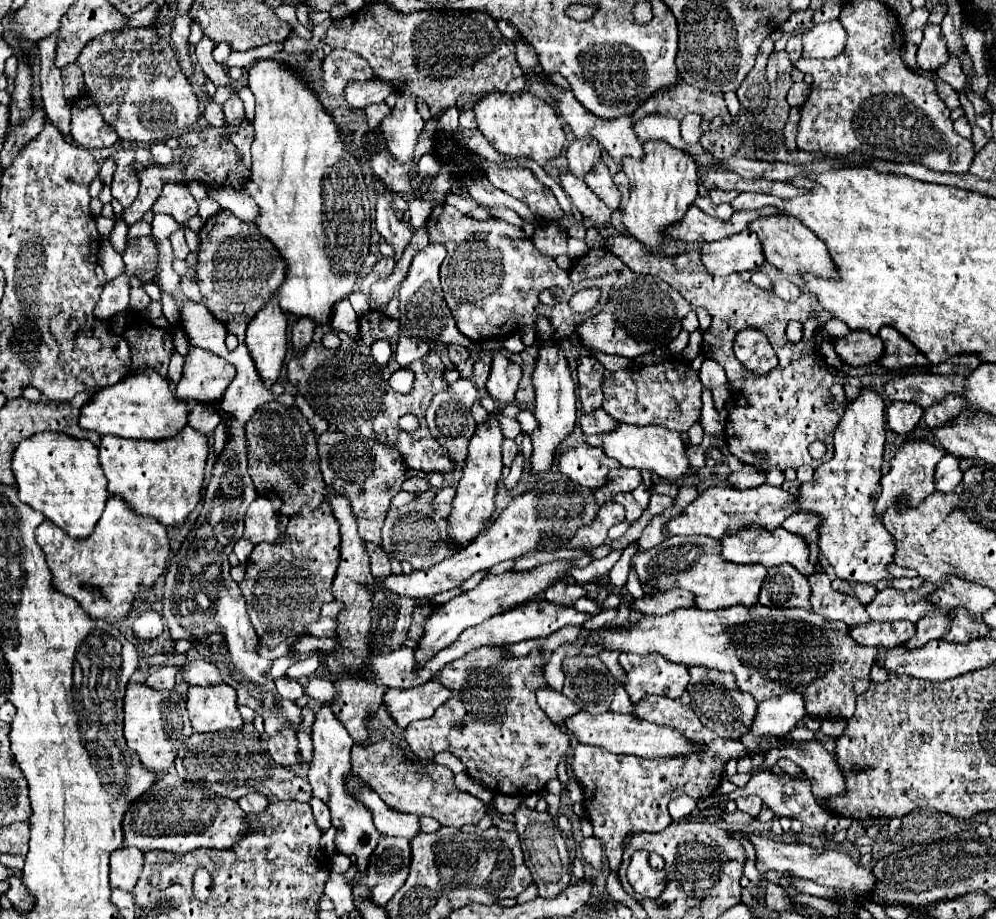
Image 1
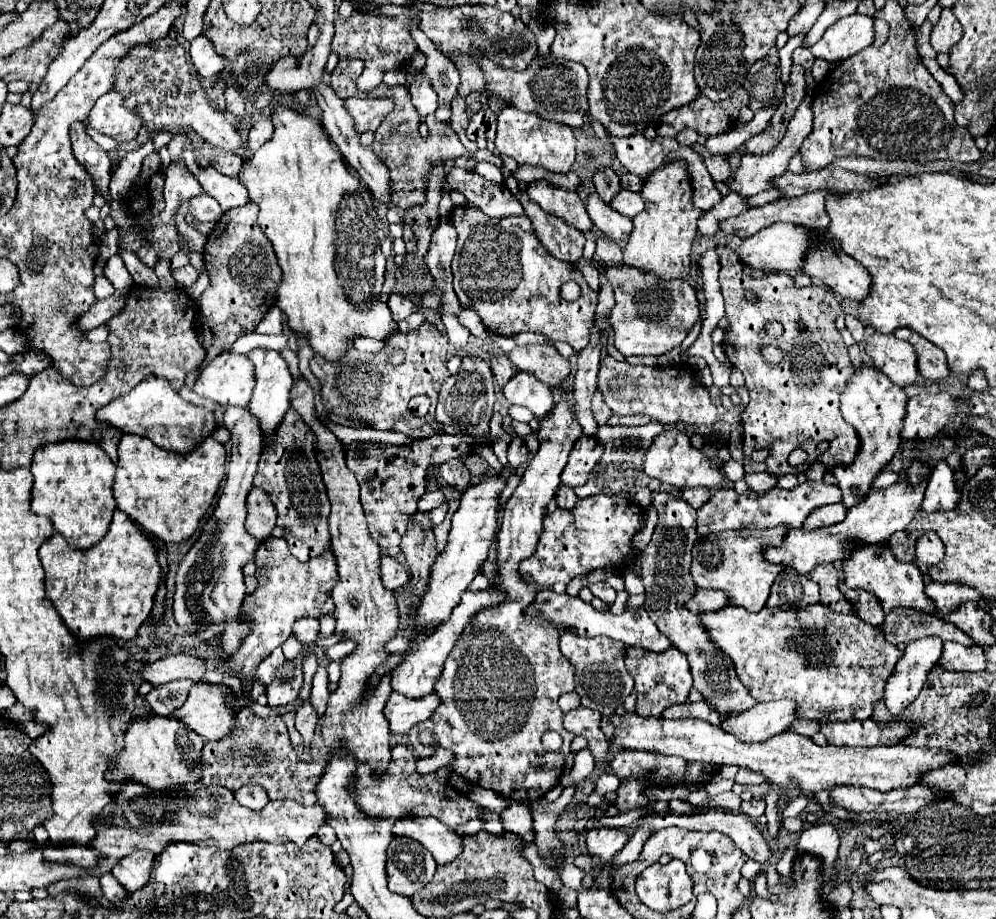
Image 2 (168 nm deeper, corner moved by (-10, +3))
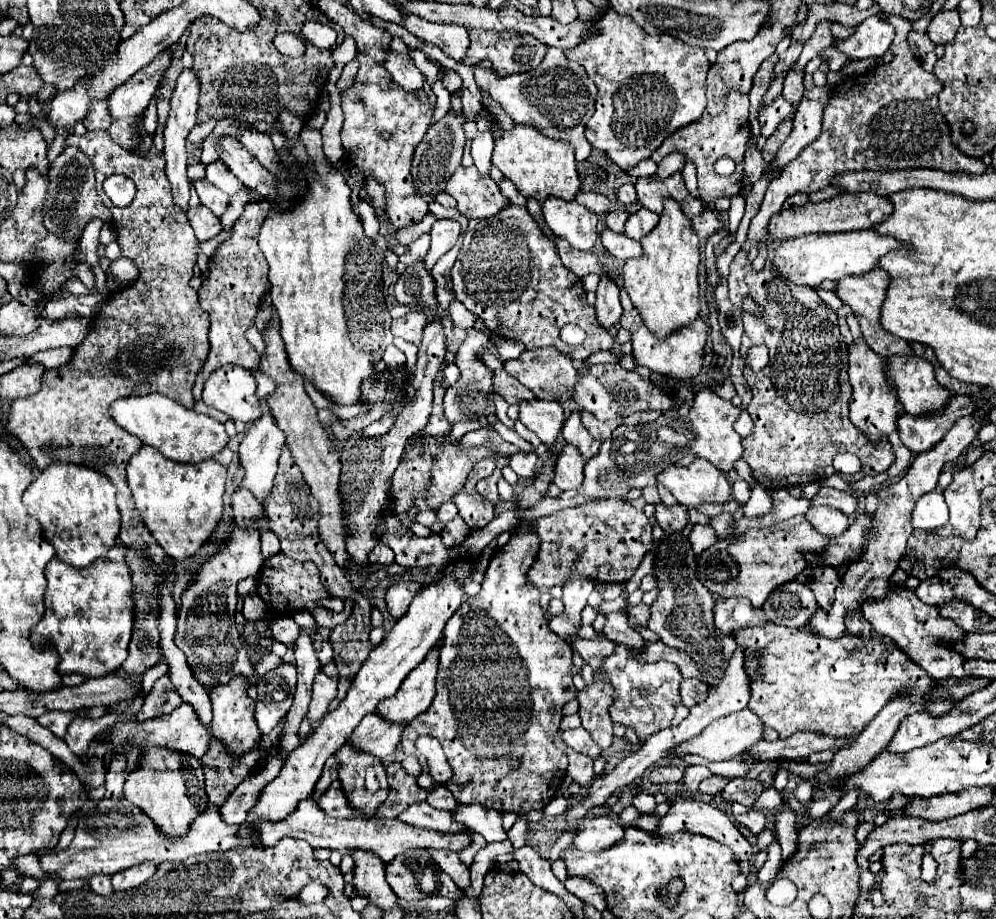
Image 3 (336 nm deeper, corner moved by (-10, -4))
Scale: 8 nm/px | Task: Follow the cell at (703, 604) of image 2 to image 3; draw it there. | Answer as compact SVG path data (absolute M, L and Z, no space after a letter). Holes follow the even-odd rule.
M724 599L716 601L714 607L714 621L716 627L724 635L734 635L734 631L746 629L746 627L756 627L756 625L766 625L766 615L760 609L754 609L746 599Z

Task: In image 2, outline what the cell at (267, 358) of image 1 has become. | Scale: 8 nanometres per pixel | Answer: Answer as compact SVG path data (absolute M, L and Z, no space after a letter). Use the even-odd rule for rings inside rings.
M256 348L248 354L248 358L256 366L256 386L254 386L254 394L252 394L252 400L250 400L250 410L258 418L262 434L268 436L268 434L276 432L276 428L282 424L284 412L290 408L290 390L292 390L294 382L292 382L288 364L278 350Z

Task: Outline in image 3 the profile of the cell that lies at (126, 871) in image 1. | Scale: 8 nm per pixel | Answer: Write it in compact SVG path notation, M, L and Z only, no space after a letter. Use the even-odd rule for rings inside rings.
M146 861L138 863L134 867L128 867L126 871L118 871L118 875L112 875L114 891L134 889L134 887L146 883L154 873L156 873L156 865L154 863L146 863Z

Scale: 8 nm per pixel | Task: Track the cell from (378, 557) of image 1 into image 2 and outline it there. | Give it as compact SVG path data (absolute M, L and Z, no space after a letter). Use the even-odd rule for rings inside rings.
M382 554L380 570L382 570L382 582L386 584L388 590L398 590L408 584L408 572L396 558Z

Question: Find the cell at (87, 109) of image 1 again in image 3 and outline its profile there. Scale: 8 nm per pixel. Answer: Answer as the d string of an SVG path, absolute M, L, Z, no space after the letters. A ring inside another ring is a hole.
M166 49L162 55L158 55L158 59L154 59L152 63L148 63L148 65L142 67L140 71L136 71L126 83L122 83L122 87L116 87L116 89L110 93L110 97L108 97L108 109L110 109L112 117L114 117L114 123L112 123L112 127L108 129L108 133L110 133L110 137L114 139L114 143L118 143L120 147L124 147L124 149L130 151L130 149L134 149L134 147L140 143L140 139L138 139L138 135L136 135L136 131L134 131L134 121L136 121L136 117L138 117L140 113L146 111L146 107L148 107L150 99L154 97L158 85L162 83L164 73L168 71L170 63L172 63L172 49Z

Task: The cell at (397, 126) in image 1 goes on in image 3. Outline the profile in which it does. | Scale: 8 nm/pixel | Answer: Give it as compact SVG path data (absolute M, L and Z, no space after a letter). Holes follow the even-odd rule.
M388 49L386 51L386 63L384 63L384 67L392 75L394 83L398 83L402 89L416 91L416 89L424 87L424 77L418 71L418 67L412 63L412 59L408 57L408 53L398 55L392 49Z

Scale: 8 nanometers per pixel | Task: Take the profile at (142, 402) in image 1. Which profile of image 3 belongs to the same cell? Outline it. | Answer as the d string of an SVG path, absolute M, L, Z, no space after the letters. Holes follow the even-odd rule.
M150 393L144 397L124 397L112 403L110 415L128 433L136 435L144 445L158 449L164 457L178 463L200 463L212 459L228 443L224 425L208 415L200 415L194 409L186 409L166 395Z

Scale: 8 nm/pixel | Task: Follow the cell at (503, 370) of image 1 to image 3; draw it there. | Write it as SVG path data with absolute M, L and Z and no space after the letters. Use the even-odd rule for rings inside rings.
M520 401L520 421L538 435L538 439L552 447L558 441L558 433L566 421L564 409L554 401Z

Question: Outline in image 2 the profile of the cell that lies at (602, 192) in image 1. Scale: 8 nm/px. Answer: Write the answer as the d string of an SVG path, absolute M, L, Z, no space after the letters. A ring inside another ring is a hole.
M620 190L618 196L614 196L614 200L610 202L610 206L614 210L618 210L620 214L628 216L628 218L634 218L638 212L644 210L644 200L640 198L640 194L636 192L628 192L628 190Z

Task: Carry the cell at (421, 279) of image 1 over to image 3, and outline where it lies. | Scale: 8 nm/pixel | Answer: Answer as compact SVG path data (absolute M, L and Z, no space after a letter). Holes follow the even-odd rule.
M438 219L430 231L432 247L424 257L424 263L434 265L444 253L448 253L456 245L458 235L460 235L460 223L456 219Z

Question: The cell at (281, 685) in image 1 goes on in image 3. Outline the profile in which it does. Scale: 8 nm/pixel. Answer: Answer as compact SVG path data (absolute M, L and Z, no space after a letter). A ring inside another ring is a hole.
M282 661L274 671L268 671L256 685L258 697L254 707L254 719L260 733L270 733L276 723L292 707L296 691L296 671L294 663Z

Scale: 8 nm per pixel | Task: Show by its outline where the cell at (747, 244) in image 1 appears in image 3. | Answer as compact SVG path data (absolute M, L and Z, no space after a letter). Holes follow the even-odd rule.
M872 229L864 231L848 231L848 233L810 233L786 239L774 253L772 263L778 267L778 271L796 285L808 285L816 287L826 279L840 281L848 275L864 275L874 269L878 269L880 257L888 251L896 251L900 247L906 247L904 243L898 243L890 235L882 235Z

